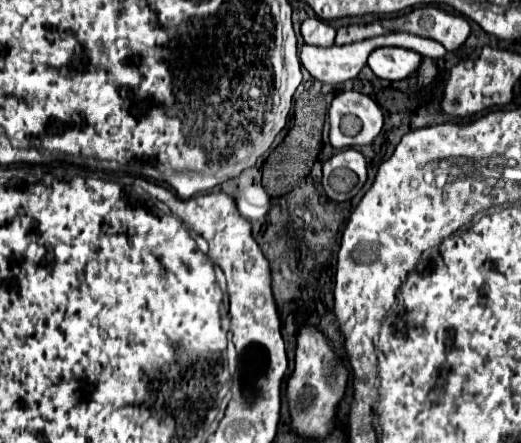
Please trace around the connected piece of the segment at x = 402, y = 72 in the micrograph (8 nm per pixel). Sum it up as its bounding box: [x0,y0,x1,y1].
[369,48,421,80]

